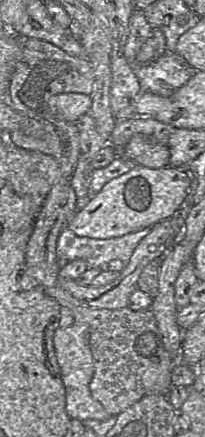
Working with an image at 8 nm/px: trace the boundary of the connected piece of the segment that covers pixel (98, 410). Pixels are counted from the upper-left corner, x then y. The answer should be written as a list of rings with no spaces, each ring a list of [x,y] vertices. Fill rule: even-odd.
[[[75,323],[63,329],[59,327],[54,334],[54,349],[65,389],[66,412],[71,419],[80,421],[89,419],[106,420],[112,416],[92,397],[89,388],[94,374],[94,360],[89,339],[89,327],[84,324]]]

